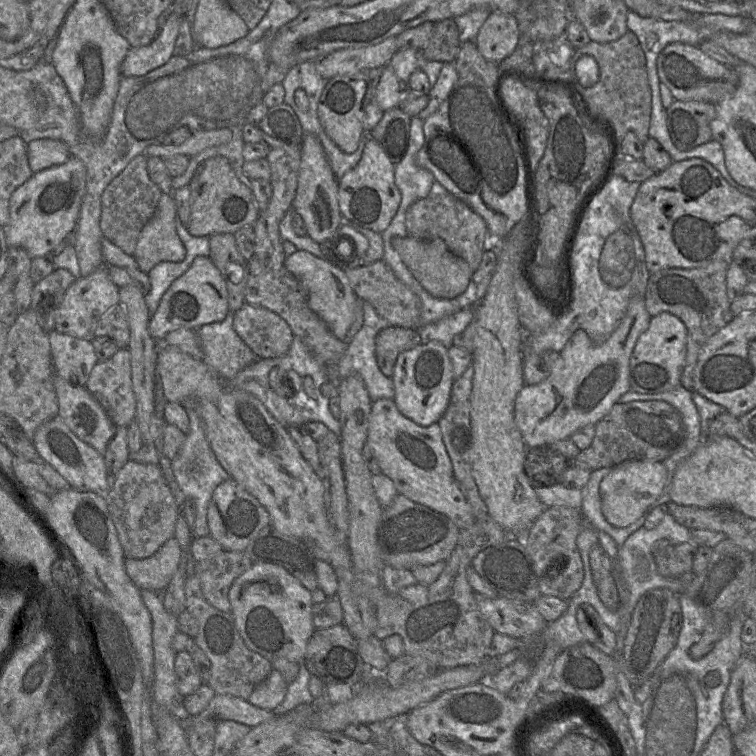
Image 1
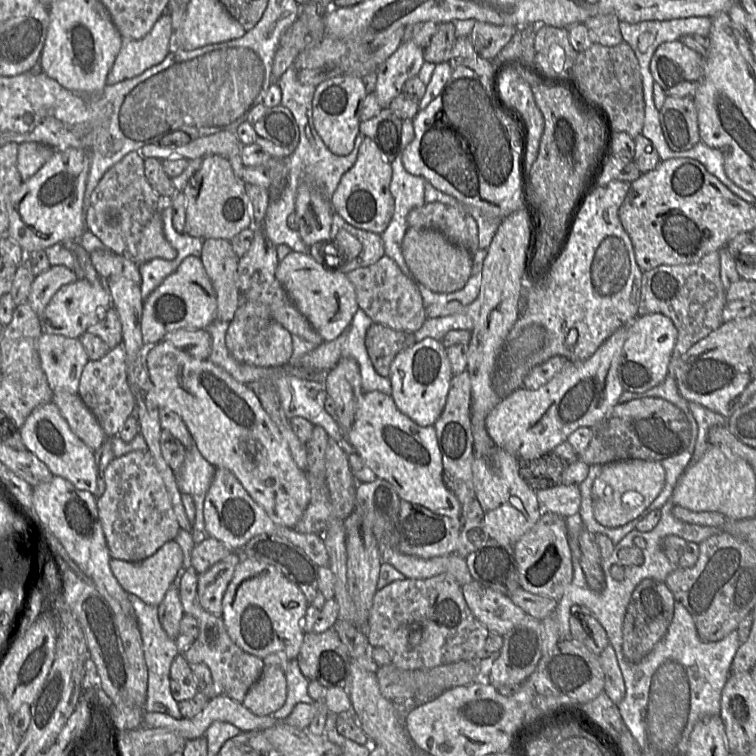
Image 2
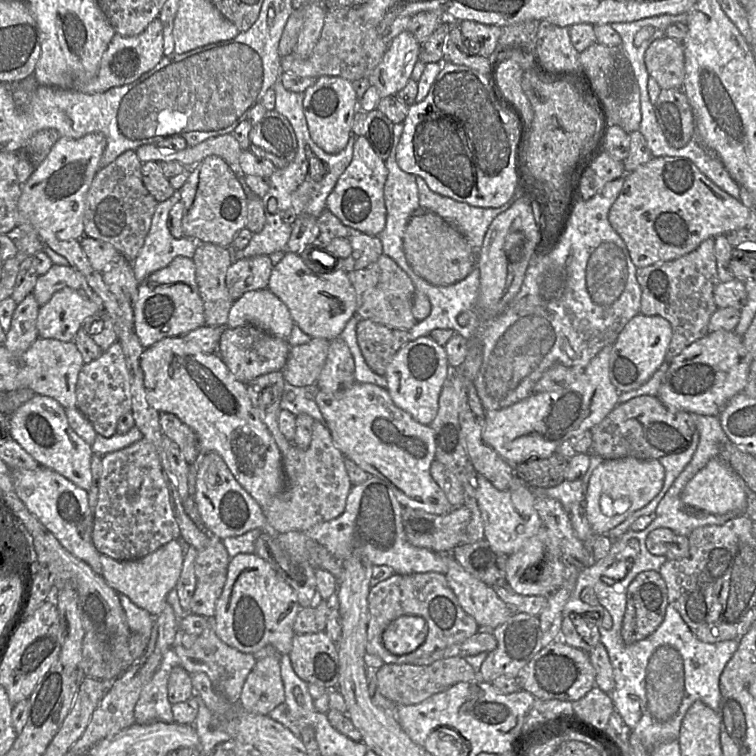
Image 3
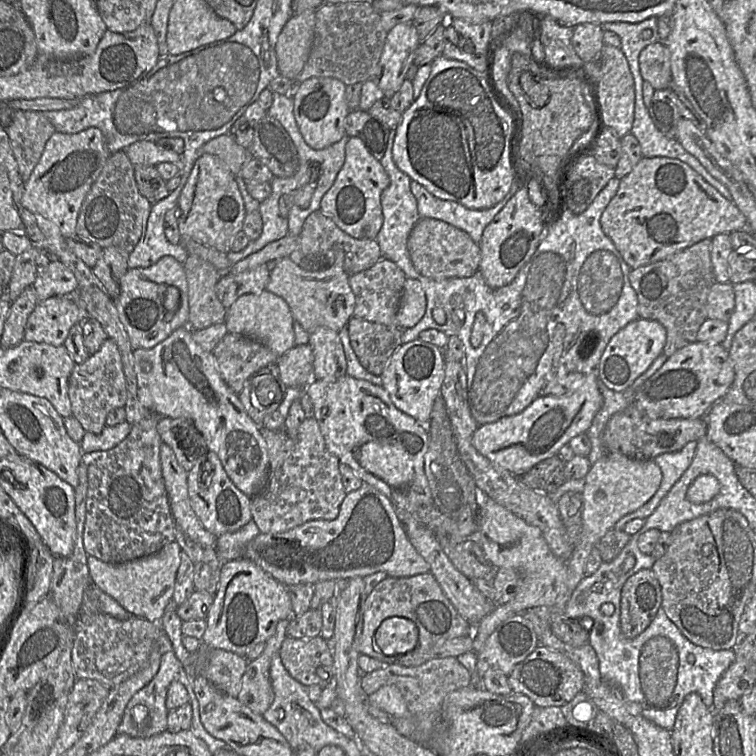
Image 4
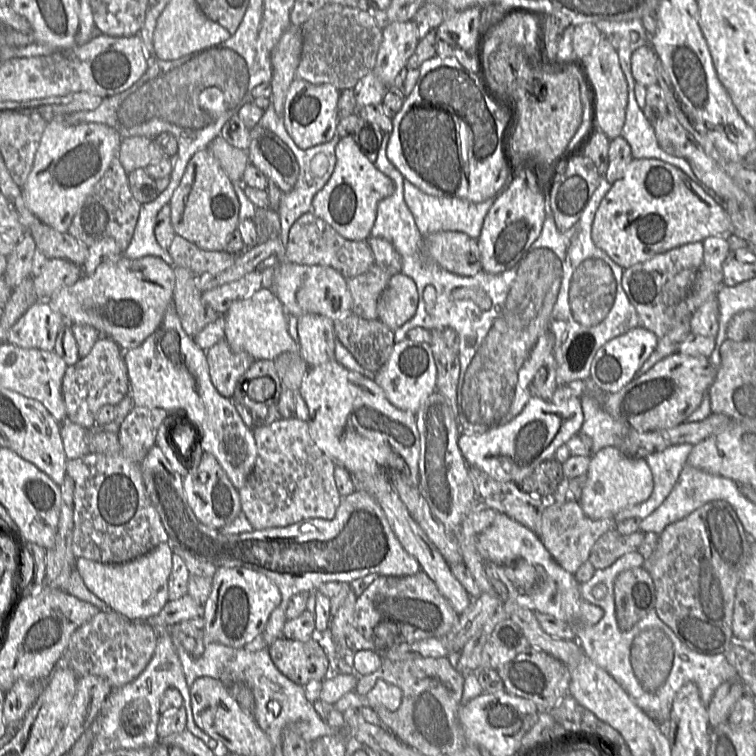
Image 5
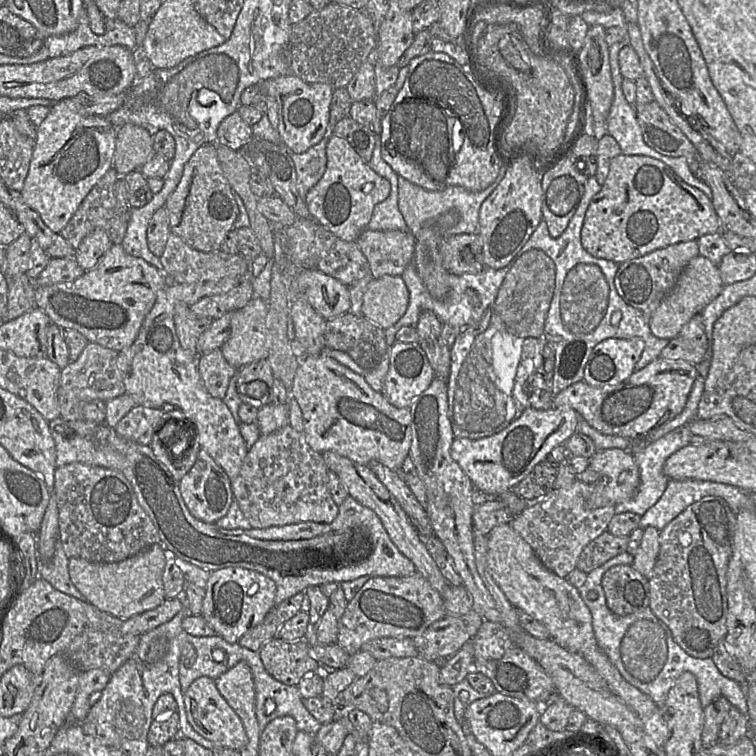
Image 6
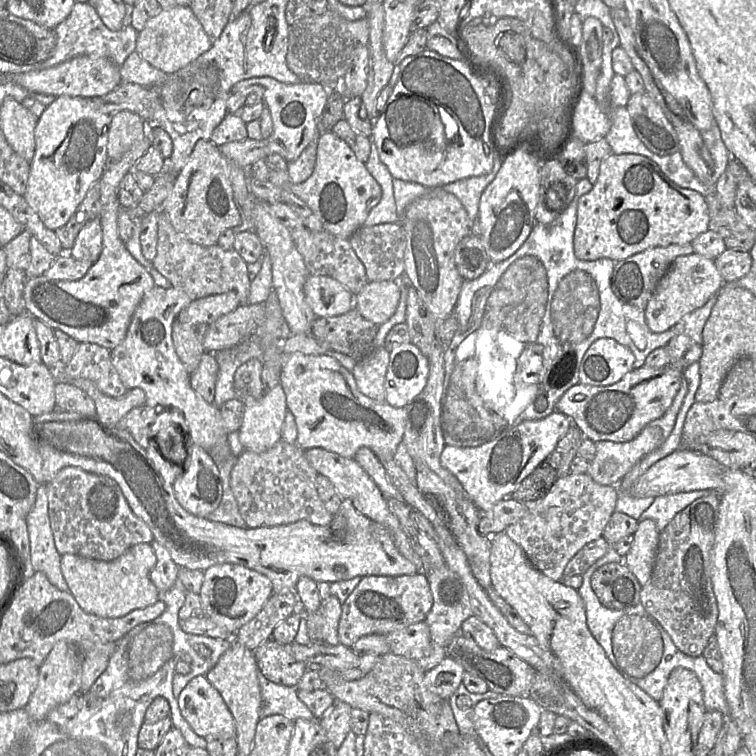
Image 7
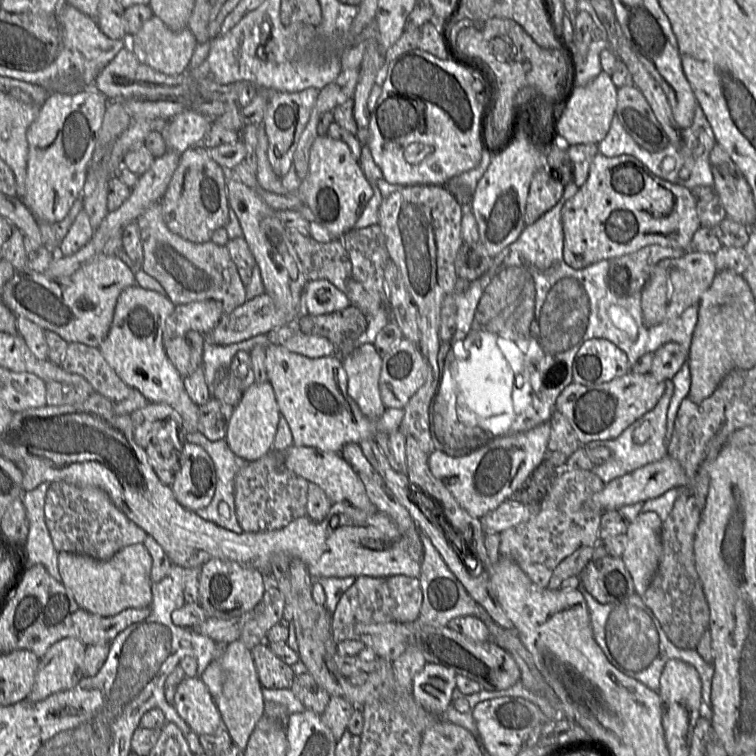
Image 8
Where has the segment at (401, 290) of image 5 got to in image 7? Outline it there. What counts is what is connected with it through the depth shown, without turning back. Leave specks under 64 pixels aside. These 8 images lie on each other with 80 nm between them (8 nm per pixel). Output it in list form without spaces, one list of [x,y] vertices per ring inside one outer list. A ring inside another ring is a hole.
[[[399,280],[367,282],[356,295],[356,307],[365,319],[381,325],[395,312],[401,289]]]

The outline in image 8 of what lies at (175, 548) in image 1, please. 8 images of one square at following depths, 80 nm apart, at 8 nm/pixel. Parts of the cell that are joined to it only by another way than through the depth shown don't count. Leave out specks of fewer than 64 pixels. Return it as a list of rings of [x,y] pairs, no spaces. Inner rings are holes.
[[[143,543],[128,545],[108,560],[58,552],[61,583],[82,609],[99,616],[113,616],[128,608],[150,607],[153,599],[152,564],[151,554]]]

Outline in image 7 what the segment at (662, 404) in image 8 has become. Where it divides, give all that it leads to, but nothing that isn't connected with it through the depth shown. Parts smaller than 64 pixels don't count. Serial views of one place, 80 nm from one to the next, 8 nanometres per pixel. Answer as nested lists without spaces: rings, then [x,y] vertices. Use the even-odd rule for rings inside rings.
[[[683,378],[681,387],[677,392],[671,406],[665,412],[665,414],[650,422],[634,439],[627,442],[613,442],[613,441],[598,441],[596,442],[596,457],[593,461],[590,461],[587,469],[587,474],[597,483],[601,485],[616,486],[626,476],[633,466],[645,455],[659,447],[669,436],[673,430],[676,422],[677,414],[680,410],[684,397],[688,390],[688,384]],[[606,462],[615,462],[617,469],[613,473],[604,472],[604,464]]]

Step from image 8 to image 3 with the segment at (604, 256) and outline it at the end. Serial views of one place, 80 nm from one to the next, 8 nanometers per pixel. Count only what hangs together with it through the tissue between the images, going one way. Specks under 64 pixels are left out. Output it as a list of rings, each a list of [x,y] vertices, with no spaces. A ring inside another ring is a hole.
[[[652,157],[631,173],[626,173],[619,196],[611,206],[608,219],[625,242],[637,268],[678,259],[695,250],[704,240],[718,235],[747,229],[750,211],[739,199],[733,198],[707,177],[688,159]]]

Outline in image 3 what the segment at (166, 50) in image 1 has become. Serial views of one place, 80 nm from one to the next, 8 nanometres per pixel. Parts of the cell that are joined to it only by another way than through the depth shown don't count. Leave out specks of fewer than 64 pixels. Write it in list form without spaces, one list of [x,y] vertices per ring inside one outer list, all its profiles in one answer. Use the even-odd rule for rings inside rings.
[[[157,18],[139,35],[121,36],[116,33],[102,56],[96,76],[72,89],[93,94],[107,91],[113,87],[130,84],[161,61],[164,57],[163,44],[163,24]]]

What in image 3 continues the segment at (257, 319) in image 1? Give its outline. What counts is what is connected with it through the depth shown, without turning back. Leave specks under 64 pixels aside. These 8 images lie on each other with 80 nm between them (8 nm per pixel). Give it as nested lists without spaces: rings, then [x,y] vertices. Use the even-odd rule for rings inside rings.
[[[245,324],[235,328],[225,327],[217,354],[237,380],[248,384],[259,376],[281,371],[287,362],[290,348],[288,340],[273,336],[255,325]]]

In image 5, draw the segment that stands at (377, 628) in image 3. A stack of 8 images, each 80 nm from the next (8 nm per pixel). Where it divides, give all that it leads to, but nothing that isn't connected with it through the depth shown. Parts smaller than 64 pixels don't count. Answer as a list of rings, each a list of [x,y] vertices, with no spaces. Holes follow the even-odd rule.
[[[424,571],[409,576],[379,576],[357,597],[347,645],[352,651],[374,651],[382,660],[424,658],[410,656],[409,645],[420,640],[443,637],[454,627],[458,618],[459,615]],[[381,622],[395,623],[398,634],[389,649],[377,652],[374,630]]]

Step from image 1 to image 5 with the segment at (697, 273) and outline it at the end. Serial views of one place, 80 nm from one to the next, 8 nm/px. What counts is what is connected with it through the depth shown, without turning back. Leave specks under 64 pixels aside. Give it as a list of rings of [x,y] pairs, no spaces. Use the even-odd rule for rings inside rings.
[[[693,242],[624,269],[621,285],[635,307],[640,326],[658,337],[657,351],[661,357],[677,352],[680,343],[690,333],[692,314],[684,299],[689,294],[698,270],[703,265],[703,244]]]

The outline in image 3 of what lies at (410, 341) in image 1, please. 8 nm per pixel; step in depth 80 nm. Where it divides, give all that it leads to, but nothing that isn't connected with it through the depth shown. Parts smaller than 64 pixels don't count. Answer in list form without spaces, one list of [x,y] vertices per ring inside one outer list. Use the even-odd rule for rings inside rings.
[[[360,320],[356,326],[357,343],[370,369],[384,376],[393,356],[408,342],[408,331],[386,327],[371,320]]]

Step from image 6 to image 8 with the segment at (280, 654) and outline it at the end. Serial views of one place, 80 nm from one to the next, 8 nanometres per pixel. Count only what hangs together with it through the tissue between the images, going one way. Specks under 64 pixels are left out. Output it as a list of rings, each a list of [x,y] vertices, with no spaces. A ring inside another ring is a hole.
[[[263,642],[251,650],[259,681],[264,688],[290,688],[296,677],[292,666],[276,656]]]

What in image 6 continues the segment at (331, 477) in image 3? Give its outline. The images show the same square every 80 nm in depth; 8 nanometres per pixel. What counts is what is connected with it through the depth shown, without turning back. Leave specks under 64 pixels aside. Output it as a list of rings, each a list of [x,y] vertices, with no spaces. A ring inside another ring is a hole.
[[[288,424],[275,432],[261,435],[249,448],[237,477],[230,481],[234,498],[253,528],[262,529],[303,521],[330,523],[338,514],[339,506],[329,491],[328,468],[321,453],[308,445],[303,432],[294,430]]]

